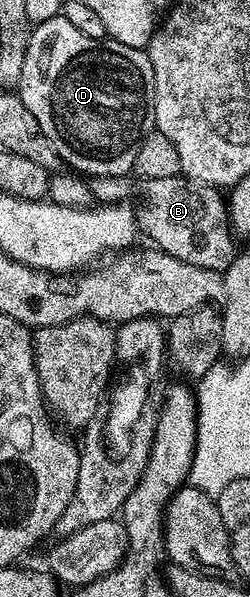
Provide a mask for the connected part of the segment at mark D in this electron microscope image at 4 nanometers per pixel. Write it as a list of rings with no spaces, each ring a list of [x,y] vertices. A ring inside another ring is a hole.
[[[63,16],[33,25],[16,95],[28,106],[32,118],[40,122],[40,130],[57,150],[59,161],[88,178],[133,173],[140,142],[154,128],[154,71],[149,55],[109,38],[88,38]]]

